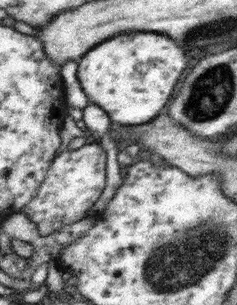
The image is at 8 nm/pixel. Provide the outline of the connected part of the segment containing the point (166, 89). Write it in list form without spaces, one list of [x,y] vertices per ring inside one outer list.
[[[127,32],[127,34],[119,34],[117,38],[109,38],[109,42],[103,42],[101,46],[89,50],[89,54],[85,54],[85,60],[79,64],[77,78],[83,86],[83,92],[89,96],[89,100],[99,104],[113,122],[135,126],[135,124],[153,120],[161,112],[161,108],[171,98],[175,84],[179,82],[185,68],[187,68],[187,56],[183,48],[177,46],[169,36],[157,34],[157,32],[151,32],[151,34]]]

